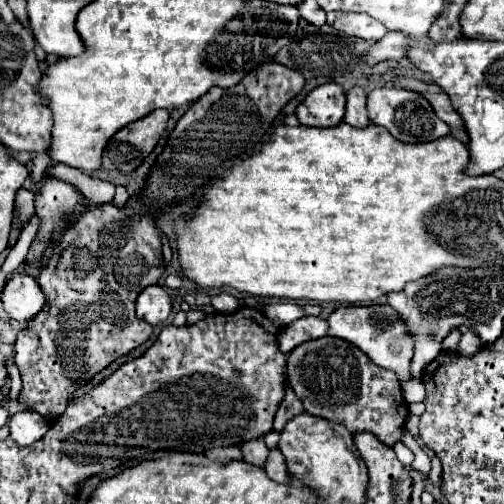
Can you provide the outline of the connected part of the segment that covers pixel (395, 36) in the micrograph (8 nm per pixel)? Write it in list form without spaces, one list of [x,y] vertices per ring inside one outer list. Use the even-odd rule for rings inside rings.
[[[387,33],[383,39],[379,39],[377,43],[371,45],[369,51],[363,53],[363,59],[369,67],[387,61],[387,59],[403,59],[405,55],[405,37],[401,37],[399,33]]]

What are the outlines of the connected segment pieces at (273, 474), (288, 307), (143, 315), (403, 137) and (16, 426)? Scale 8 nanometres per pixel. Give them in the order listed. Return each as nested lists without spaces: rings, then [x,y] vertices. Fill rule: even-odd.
[[[275,449],[275,451],[269,453],[267,463],[265,463],[265,473],[267,473],[269,479],[273,479],[273,481],[277,481],[277,483],[285,483],[285,485],[291,483],[289,473],[287,473],[287,469],[285,469],[285,459],[281,457],[279,449]]]
[[[281,301],[281,303],[267,305],[267,307],[265,307],[265,315],[267,315],[271,321],[281,321],[283,325],[287,325],[289,321],[301,319],[305,313],[303,313],[303,307],[301,307],[301,305],[291,303],[291,301]]]
[[[151,285],[137,297],[137,317],[147,321],[149,325],[165,321],[169,313],[171,313],[171,297],[163,287]]]
[[[393,87],[373,89],[367,95],[367,113],[371,123],[385,127],[397,141],[403,143],[427,143],[449,135],[449,127],[433,113],[425,97],[417,97],[417,93],[407,93],[405,89],[393,89]]]
[[[19,411],[9,419],[9,427],[11,439],[17,441],[17,445],[31,445],[49,431],[51,421],[35,411]]]

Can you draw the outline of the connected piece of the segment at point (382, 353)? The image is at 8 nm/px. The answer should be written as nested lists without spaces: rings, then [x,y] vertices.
[[[369,305],[369,307],[339,307],[329,315],[329,335],[345,339],[359,347],[375,365],[385,369],[393,369],[400,382],[412,379],[410,373],[411,357],[413,357],[413,337],[409,337],[409,329],[399,313],[391,305]]]

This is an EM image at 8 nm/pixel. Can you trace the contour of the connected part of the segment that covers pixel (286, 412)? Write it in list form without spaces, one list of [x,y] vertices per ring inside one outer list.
[[[287,389],[285,399],[283,399],[283,403],[279,405],[279,411],[277,411],[277,415],[275,415],[273,429],[281,433],[283,427],[287,425],[287,421],[291,421],[293,417],[297,417],[297,415],[301,415],[301,413],[303,413],[303,405],[301,405],[301,401],[299,401],[297,395],[293,393],[293,389]]]

